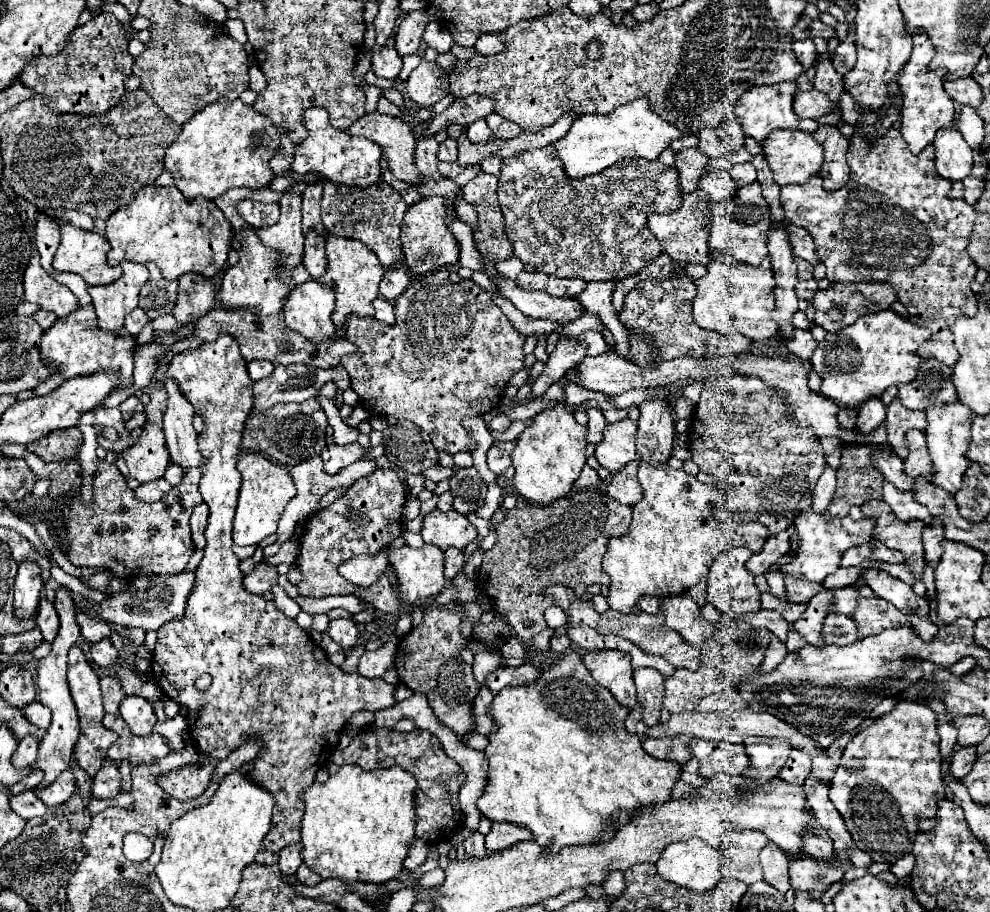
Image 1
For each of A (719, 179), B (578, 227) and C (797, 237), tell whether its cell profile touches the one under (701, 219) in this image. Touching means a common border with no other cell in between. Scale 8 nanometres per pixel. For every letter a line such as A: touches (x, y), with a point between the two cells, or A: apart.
A: touches (706, 193)
B: touches (661, 213)
C: apart

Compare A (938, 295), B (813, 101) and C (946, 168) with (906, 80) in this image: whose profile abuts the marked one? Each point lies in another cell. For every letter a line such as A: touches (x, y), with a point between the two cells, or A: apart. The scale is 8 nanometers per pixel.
A: touches (907, 141)
B: apart
C: touches (938, 131)

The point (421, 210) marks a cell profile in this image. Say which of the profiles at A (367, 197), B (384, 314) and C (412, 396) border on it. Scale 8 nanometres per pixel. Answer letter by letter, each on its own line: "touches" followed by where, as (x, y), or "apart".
A: touches (399, 234)
B: apart
C: touches (425, 273)

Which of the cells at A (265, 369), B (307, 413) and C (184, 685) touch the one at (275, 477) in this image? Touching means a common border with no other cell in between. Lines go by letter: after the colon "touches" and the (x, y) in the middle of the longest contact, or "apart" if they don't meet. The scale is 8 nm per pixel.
A: apart
B: touches (267, 457)
C: touches (238, 496)

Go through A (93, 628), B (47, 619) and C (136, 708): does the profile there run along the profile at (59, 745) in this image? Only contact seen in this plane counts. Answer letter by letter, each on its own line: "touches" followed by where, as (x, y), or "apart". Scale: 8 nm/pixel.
A: touches (78, 624)
B: touches (58, 619)
C: apart

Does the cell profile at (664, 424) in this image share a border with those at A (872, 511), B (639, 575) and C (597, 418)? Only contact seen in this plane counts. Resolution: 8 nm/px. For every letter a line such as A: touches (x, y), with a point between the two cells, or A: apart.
A: apart
B: touches (652, 464)
C: apart

